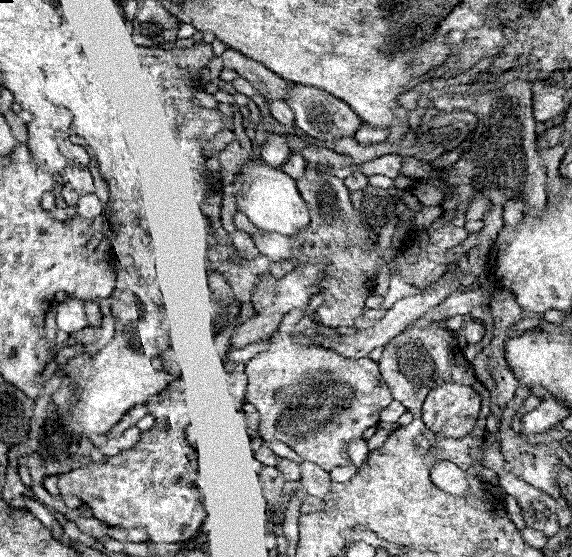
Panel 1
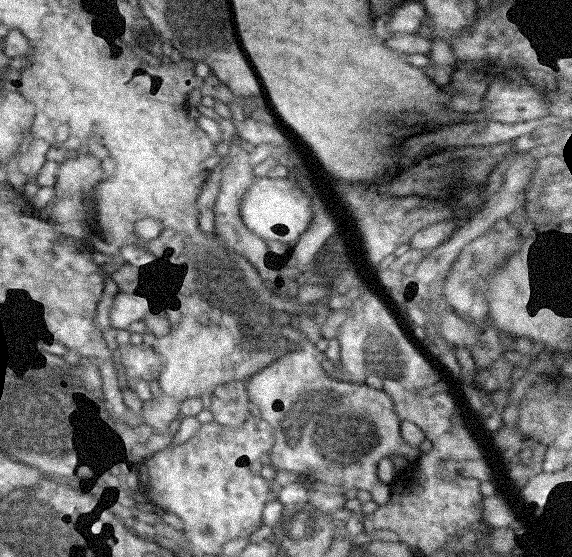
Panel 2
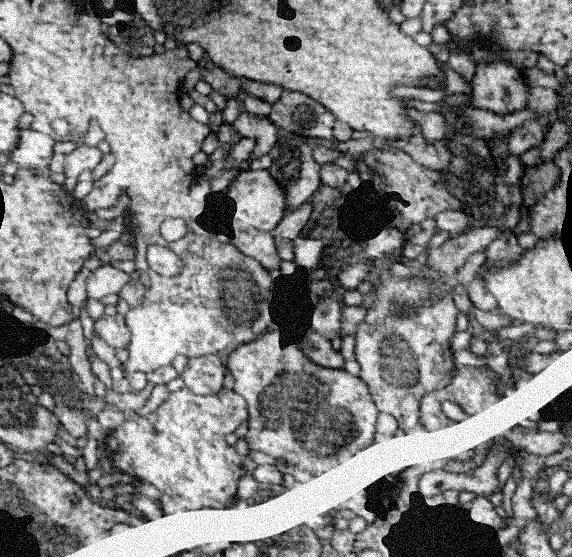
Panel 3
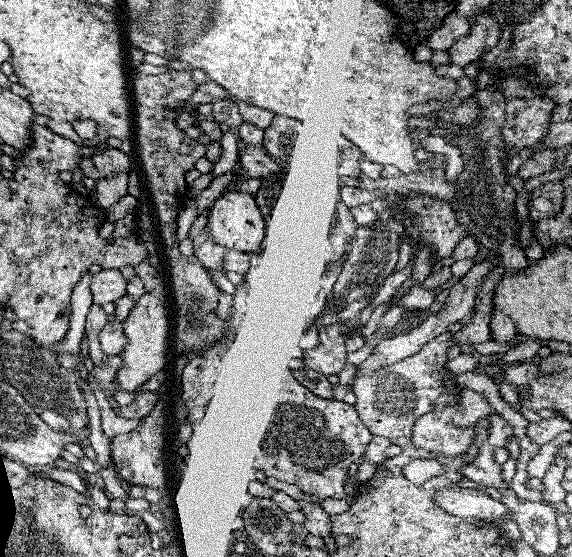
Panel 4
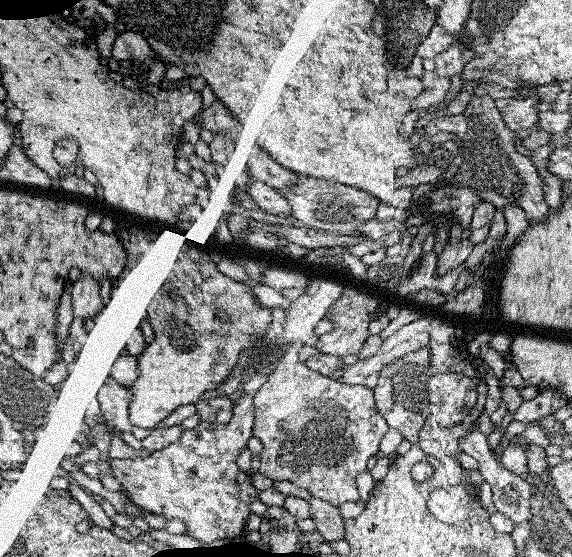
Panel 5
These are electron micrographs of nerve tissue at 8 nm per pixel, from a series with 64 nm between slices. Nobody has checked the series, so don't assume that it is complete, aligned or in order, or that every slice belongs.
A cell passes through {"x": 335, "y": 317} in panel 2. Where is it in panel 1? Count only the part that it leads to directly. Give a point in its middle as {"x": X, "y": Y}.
{"x": 398, "y": 290}

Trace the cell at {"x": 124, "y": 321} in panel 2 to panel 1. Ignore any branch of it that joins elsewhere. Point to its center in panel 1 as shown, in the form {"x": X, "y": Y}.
{"x": 70, "y": 315}

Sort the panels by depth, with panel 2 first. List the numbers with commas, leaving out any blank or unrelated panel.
2, 3, 4, 5, 1

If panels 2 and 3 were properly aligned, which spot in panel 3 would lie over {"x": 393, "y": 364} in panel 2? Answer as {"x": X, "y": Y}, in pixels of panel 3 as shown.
{"x": 406, "y": 368}

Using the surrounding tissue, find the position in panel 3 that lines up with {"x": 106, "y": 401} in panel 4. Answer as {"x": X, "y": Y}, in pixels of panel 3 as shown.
{"x": 105, "y": 390}

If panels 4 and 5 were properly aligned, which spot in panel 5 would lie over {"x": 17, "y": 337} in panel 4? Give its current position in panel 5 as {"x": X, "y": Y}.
{"x": 3, "y": 357}

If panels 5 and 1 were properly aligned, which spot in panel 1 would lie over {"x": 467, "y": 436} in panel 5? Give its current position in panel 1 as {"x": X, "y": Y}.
{"x": 479, "y": 447}

